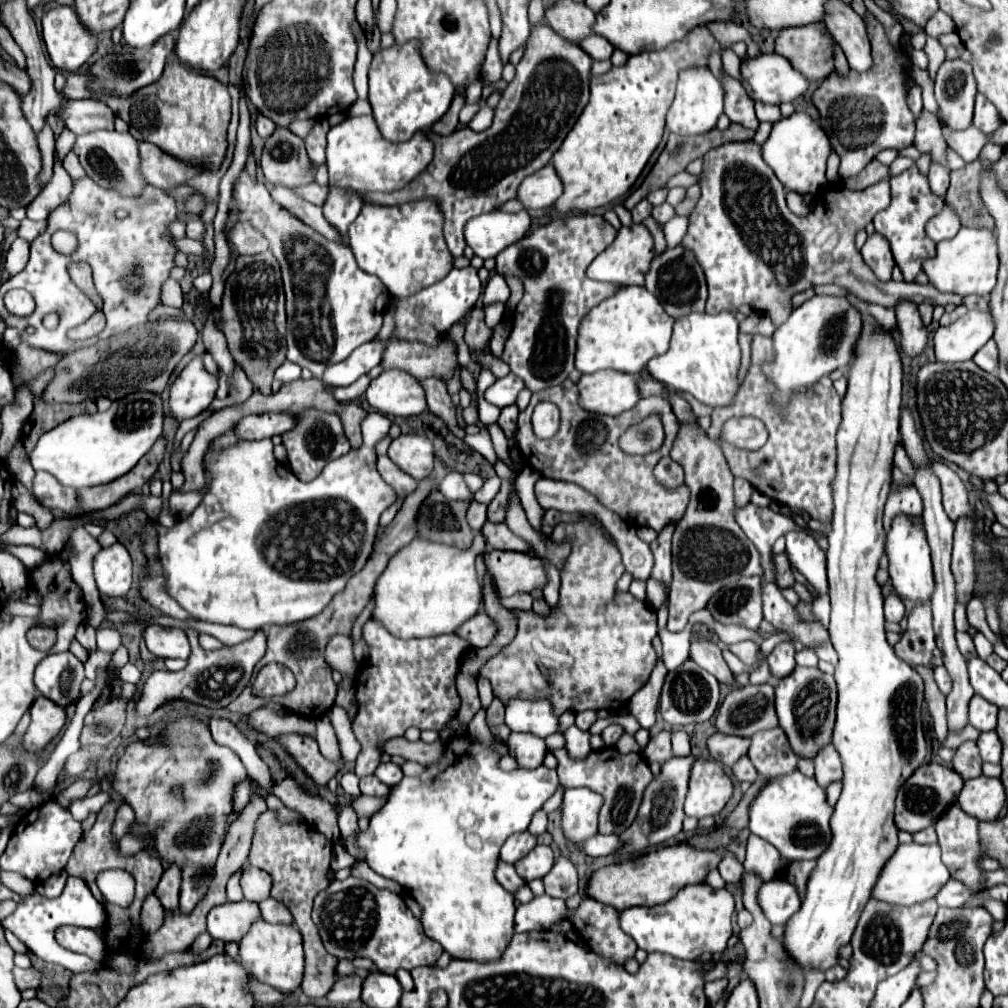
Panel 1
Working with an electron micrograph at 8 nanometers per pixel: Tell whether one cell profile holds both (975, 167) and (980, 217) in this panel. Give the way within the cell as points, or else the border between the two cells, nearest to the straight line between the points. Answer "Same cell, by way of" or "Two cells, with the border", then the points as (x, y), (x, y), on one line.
Same cell, by way of (977, 210)

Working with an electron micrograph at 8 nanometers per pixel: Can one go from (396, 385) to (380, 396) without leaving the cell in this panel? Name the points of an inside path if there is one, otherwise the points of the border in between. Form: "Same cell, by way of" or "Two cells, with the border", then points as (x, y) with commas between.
Same cell, by way of (387, 388)

